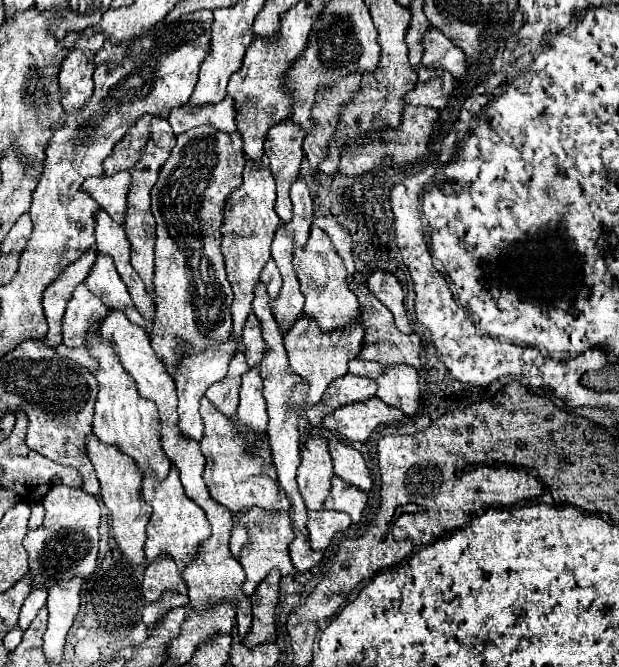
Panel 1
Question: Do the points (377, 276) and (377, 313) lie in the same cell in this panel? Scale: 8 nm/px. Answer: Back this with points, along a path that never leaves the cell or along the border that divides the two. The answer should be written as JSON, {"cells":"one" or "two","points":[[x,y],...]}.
{"cells":"two","points":[[366,281],[366,284],[370,288],[370,291],[392,312],[392,315],[395,319],[396,327],[402,333],[405,334],[412,334],[415,330]]}

